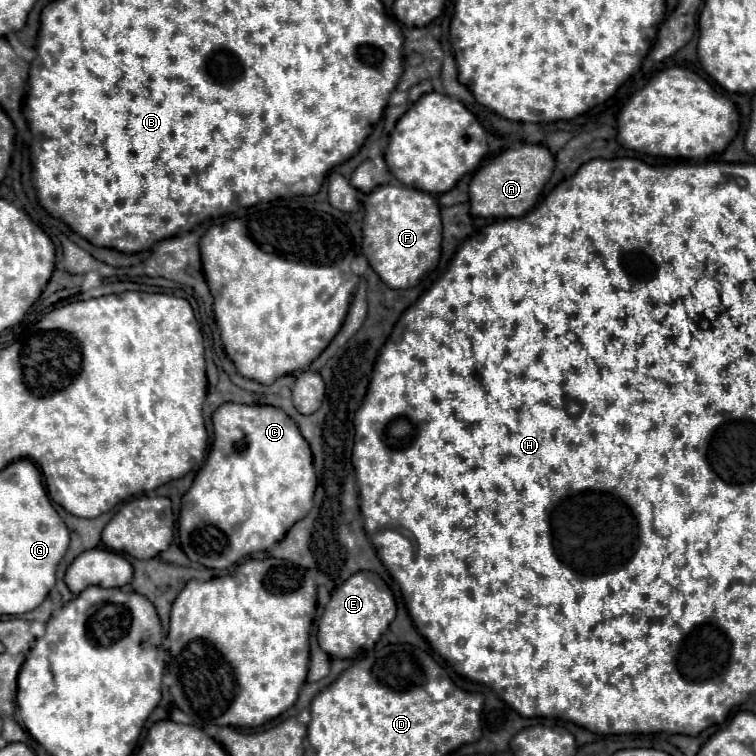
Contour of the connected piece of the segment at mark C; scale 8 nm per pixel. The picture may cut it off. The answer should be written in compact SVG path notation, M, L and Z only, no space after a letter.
M223 403L213 413L213 447L193 485L183 495L179 515L179 541L185 555L209 569L227 569L239 559L267 551L285 537L289 527L301 521L313 507L317 477L309 443L299 433L297 423L279 407Z

